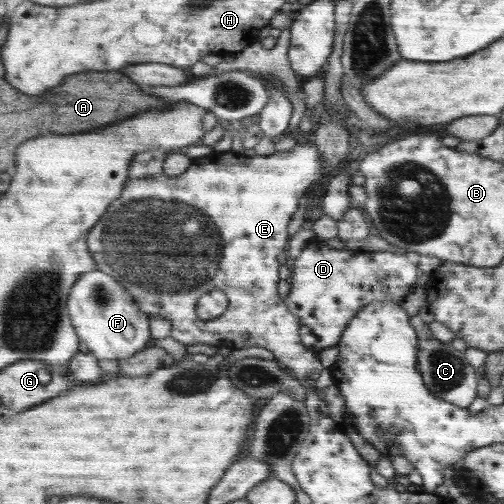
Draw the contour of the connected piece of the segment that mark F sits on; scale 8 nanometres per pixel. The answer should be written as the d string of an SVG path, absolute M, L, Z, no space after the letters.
M94 270L80 278L80 284L72 288L72 300L68 300L68 312L72 312L72 325L80 340L88 346L98 360L130 359L150 345L149 316L139 308L131 295L113 276Z

